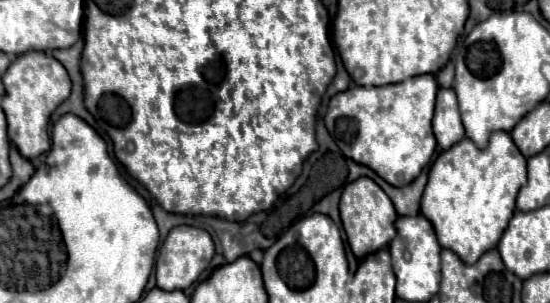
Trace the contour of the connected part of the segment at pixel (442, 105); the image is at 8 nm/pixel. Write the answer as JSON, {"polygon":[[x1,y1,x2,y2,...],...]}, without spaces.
{"polygon":[[439,89,437,93,433,133,439,149,449,149,451,145,455,145,465,137,465,129,461,123,457,97,453,89]]}

